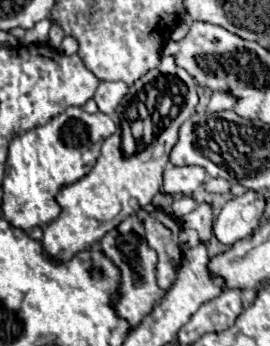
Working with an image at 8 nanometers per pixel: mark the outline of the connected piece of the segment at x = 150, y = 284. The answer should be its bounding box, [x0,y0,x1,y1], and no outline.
[100,216,166,330]

